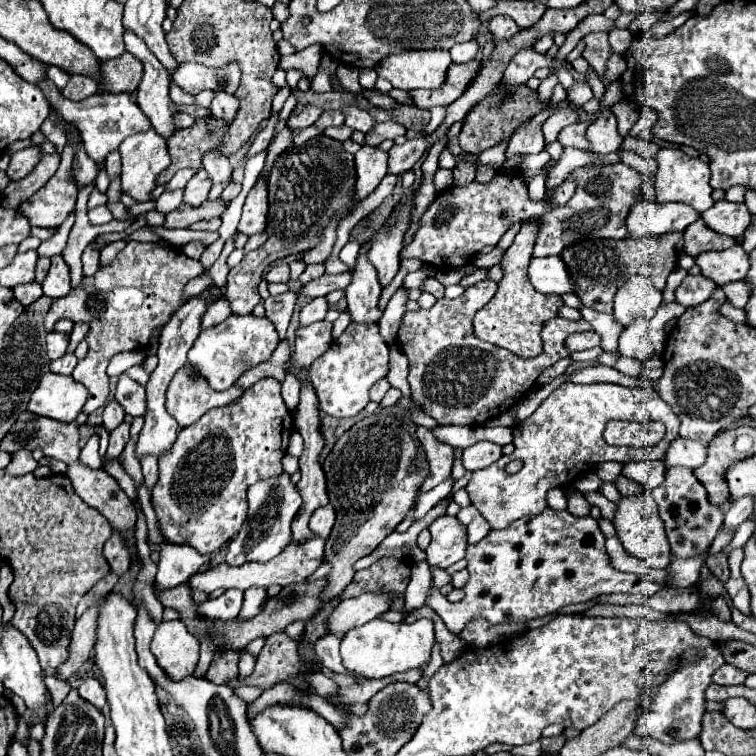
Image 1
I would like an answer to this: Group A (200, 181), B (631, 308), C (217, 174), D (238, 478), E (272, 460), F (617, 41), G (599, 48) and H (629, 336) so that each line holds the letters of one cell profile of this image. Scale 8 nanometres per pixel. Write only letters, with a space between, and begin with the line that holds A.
A
B
C
D E
F
G
H

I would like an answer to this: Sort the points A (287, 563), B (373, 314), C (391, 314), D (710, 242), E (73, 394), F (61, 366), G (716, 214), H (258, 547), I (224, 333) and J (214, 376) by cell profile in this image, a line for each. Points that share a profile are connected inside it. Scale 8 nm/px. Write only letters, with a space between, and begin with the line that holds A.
A
B
C
D
E
F
G
H
I J

